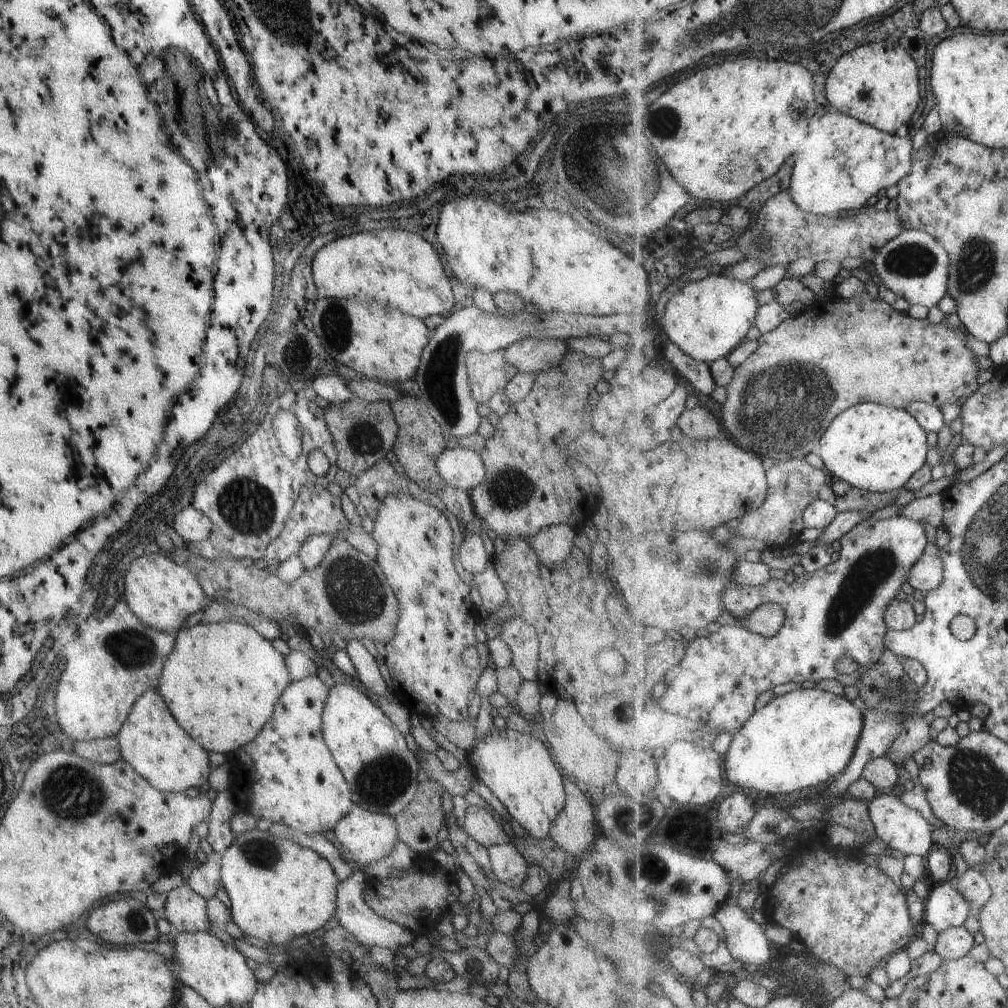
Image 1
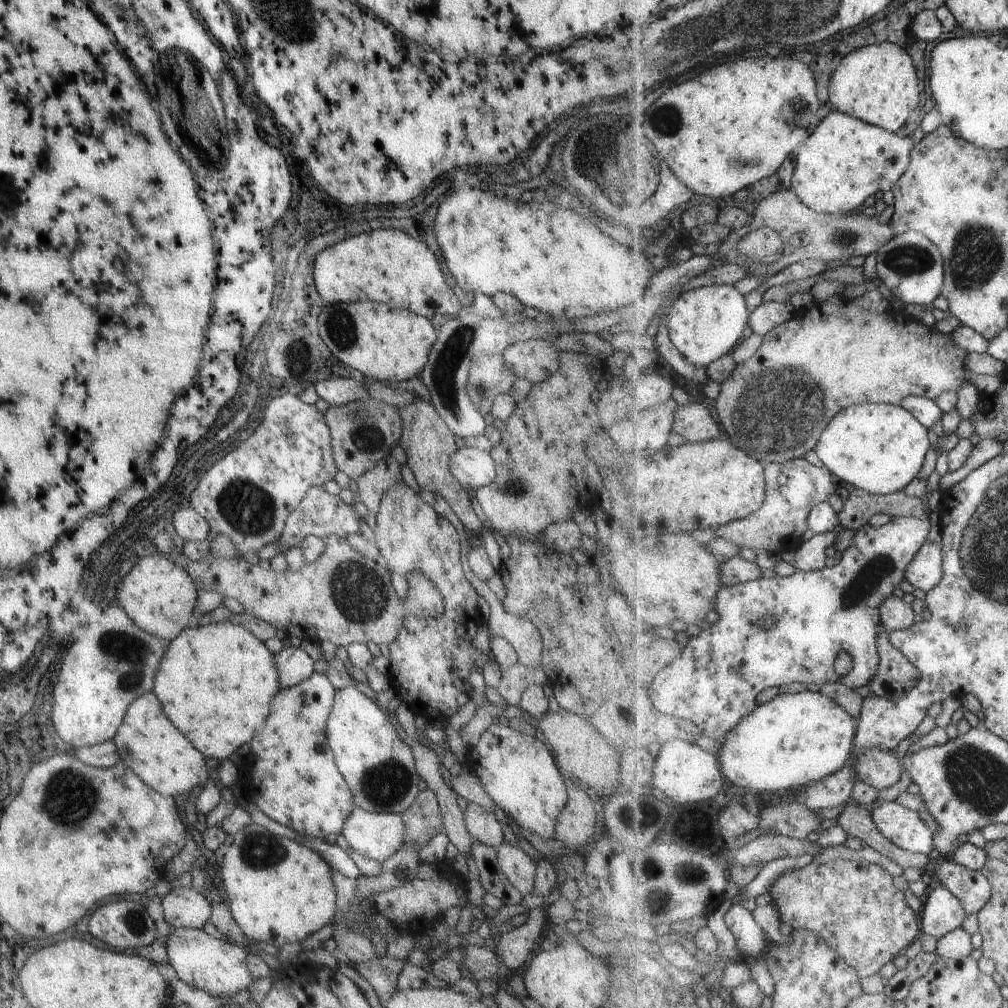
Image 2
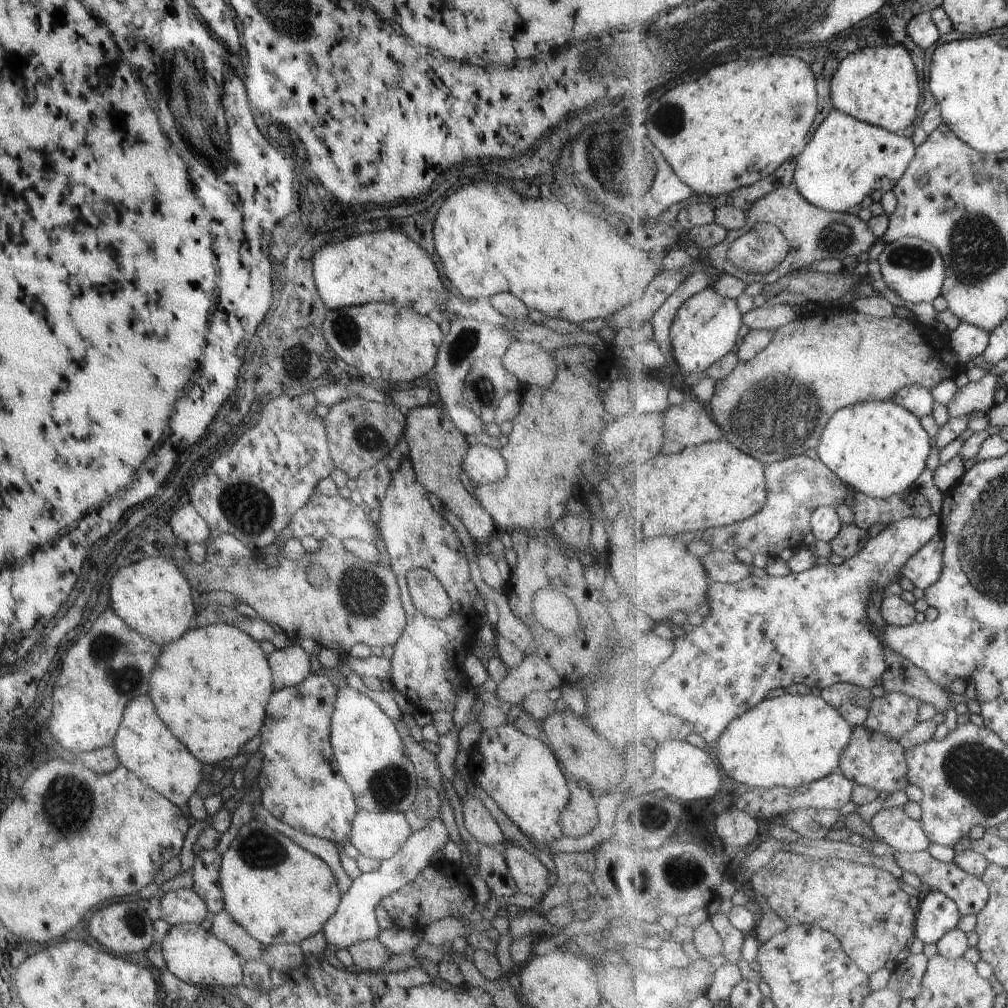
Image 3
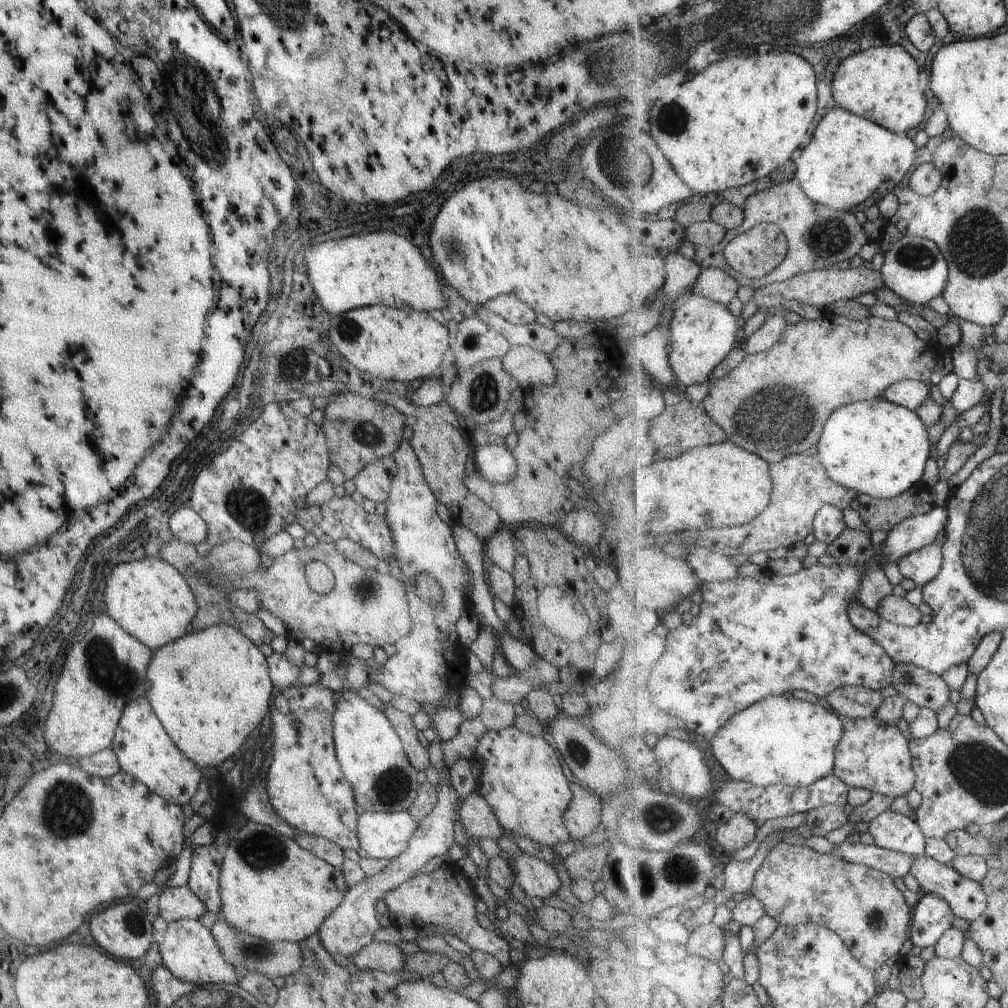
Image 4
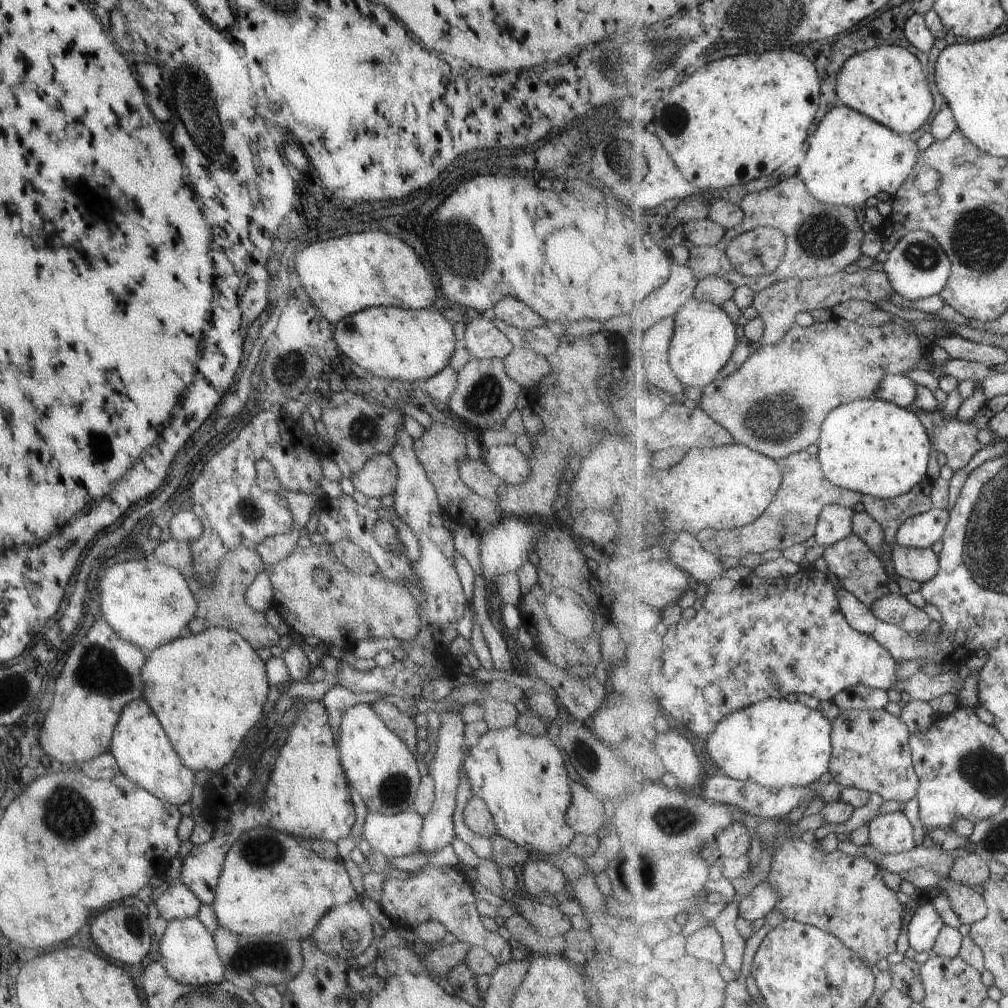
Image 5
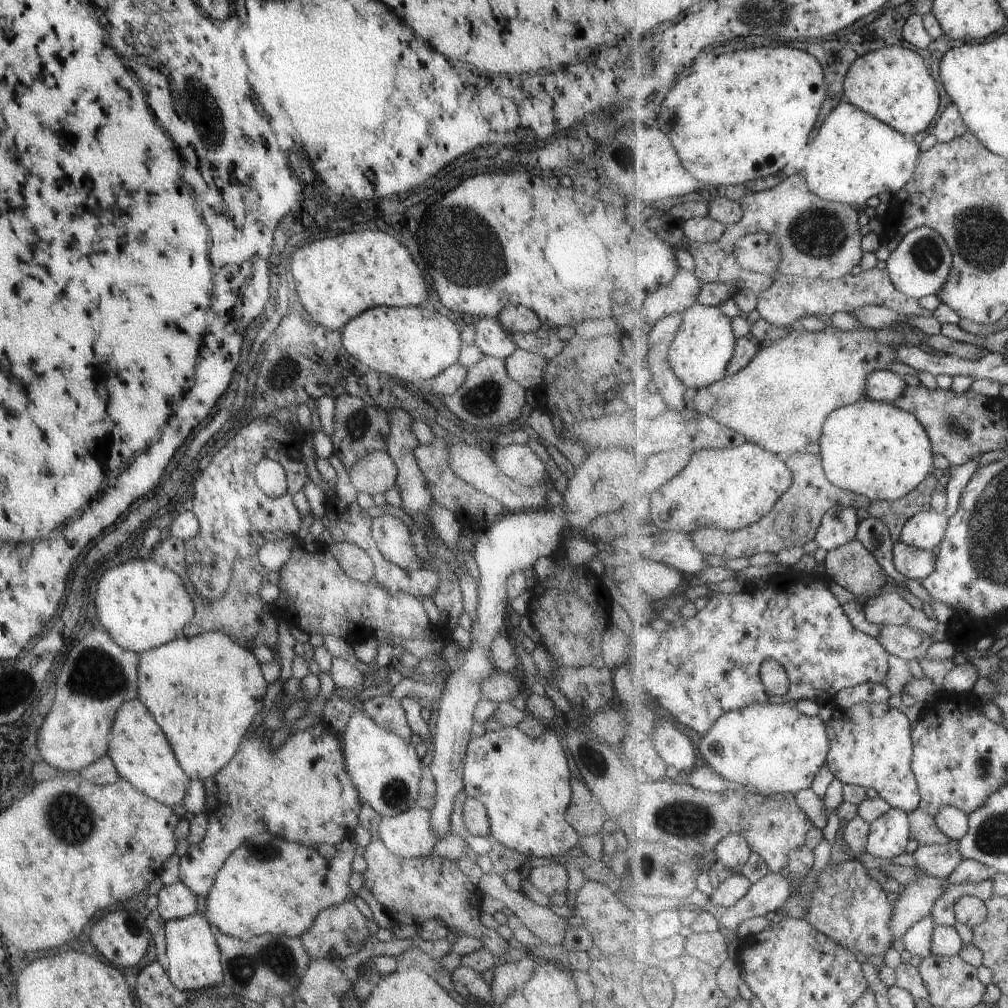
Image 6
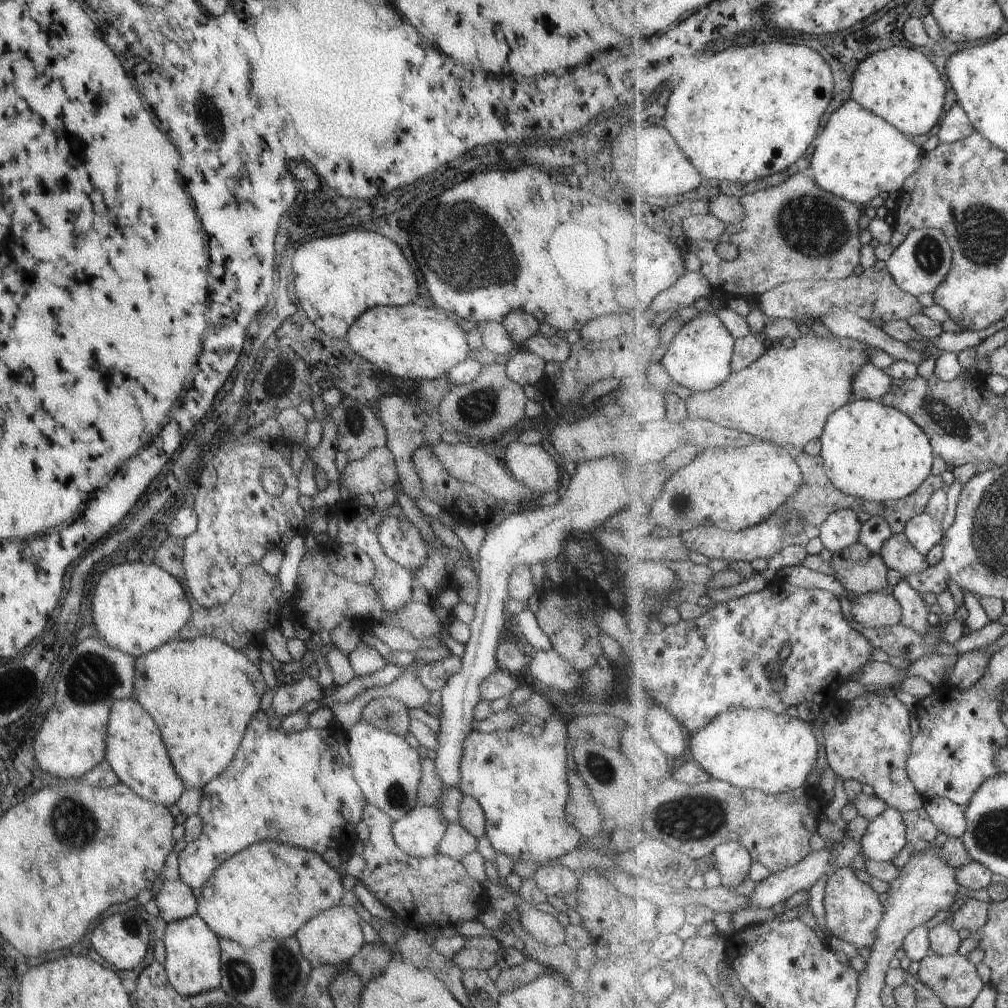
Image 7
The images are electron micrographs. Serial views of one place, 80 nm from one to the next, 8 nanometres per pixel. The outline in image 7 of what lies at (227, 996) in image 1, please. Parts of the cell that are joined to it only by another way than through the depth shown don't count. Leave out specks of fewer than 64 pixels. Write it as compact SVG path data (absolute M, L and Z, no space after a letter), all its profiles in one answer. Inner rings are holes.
M197 915L166 923L163 932L163 968L171 988L184 997L217 989L220 981L218 939Z

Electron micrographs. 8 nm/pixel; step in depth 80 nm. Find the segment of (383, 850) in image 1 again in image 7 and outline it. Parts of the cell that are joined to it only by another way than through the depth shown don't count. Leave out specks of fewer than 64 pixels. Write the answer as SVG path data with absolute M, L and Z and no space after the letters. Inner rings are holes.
M415 805L390 826L393 842L405 854L428 857L438 852L438 844L448 822L437 807Z

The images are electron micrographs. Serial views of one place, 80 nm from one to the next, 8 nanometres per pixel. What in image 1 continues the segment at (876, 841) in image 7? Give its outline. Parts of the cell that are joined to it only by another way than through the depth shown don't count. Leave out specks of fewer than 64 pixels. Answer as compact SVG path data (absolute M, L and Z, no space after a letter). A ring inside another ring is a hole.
M881 792L870 802L870 817L876 828L876 836L903 855L919 855L927 858L935 848L932 825L899 800L893 792Z

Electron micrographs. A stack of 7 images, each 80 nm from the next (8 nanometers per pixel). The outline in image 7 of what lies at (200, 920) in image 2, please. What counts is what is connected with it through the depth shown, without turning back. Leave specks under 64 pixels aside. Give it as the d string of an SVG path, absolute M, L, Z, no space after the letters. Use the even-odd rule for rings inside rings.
M179 879L163 880L152 899L157 906L158 916L165 923L193 915L197 906L197 899L193 897L191 889Z

